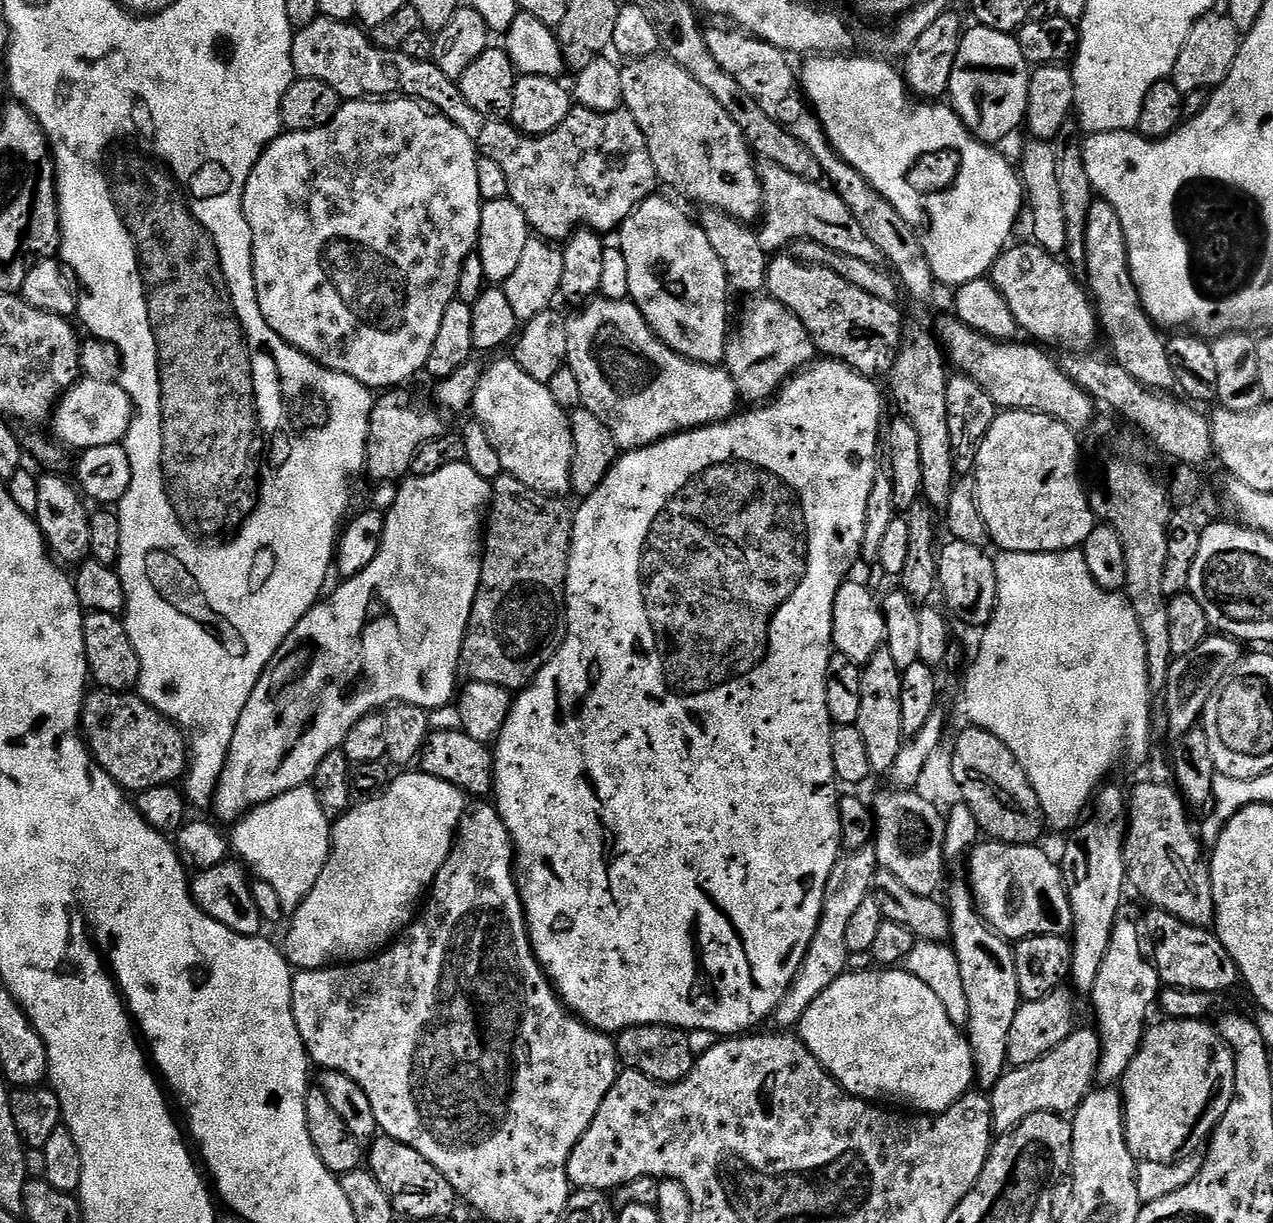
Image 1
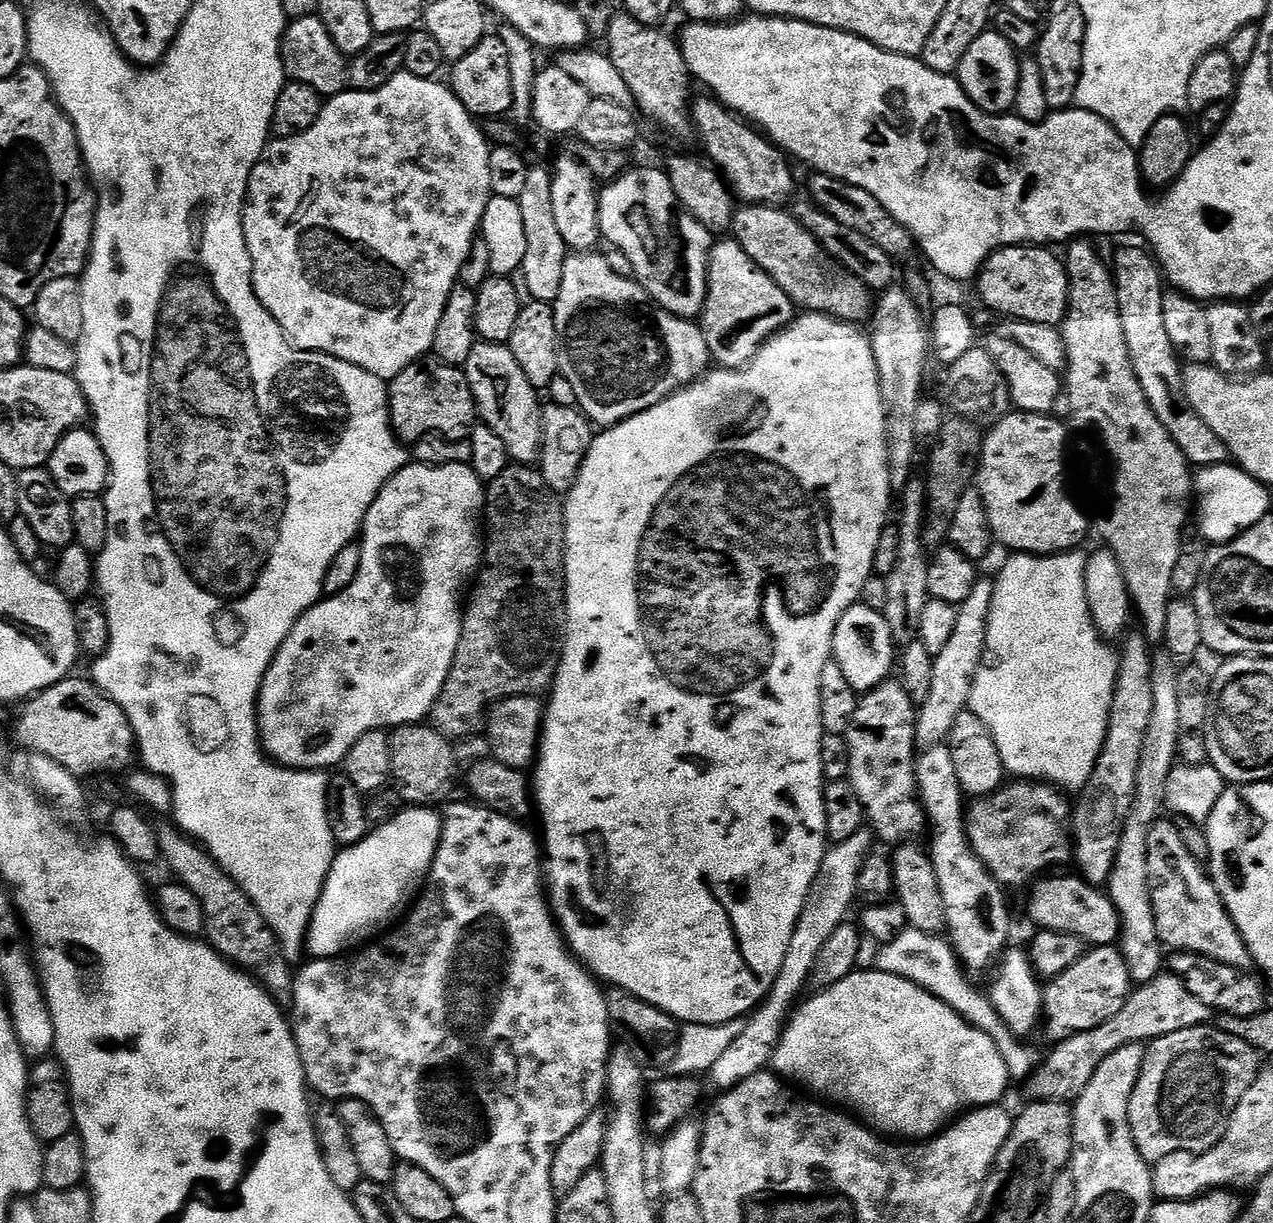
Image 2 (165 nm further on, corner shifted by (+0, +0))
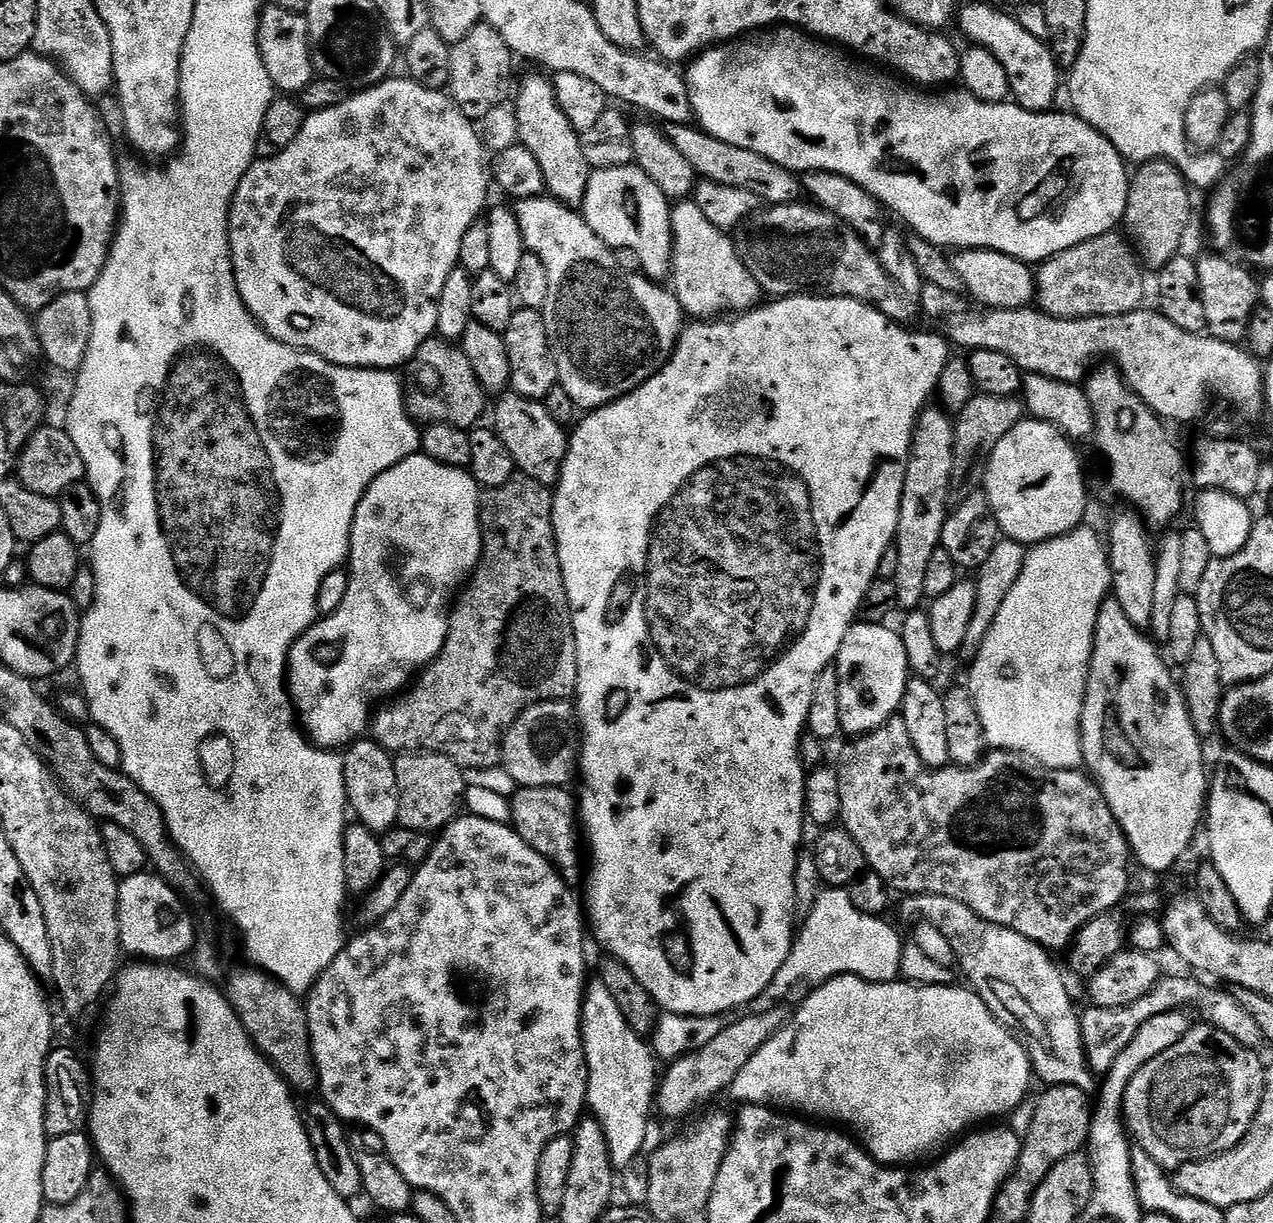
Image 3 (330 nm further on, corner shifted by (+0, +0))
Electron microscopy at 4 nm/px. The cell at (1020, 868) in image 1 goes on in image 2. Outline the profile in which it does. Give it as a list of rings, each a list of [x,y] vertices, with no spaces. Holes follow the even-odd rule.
[[[1052,874],[1047,878],[1037,879],[1031,885],[1030,891],[1032,893],[1028,896],[1028,916],[1037,924],[1035,927],[1049,932],[1074,934],[1088,946],[1115,945],[1120,939],[1120,919],[1118,918],[1118,910],[1114,910],[1112,899],[1101,891],[1099,887],[1089,884],[1087,880],[1081,878],[1079,875],[1056,875],[1060,874]]]

